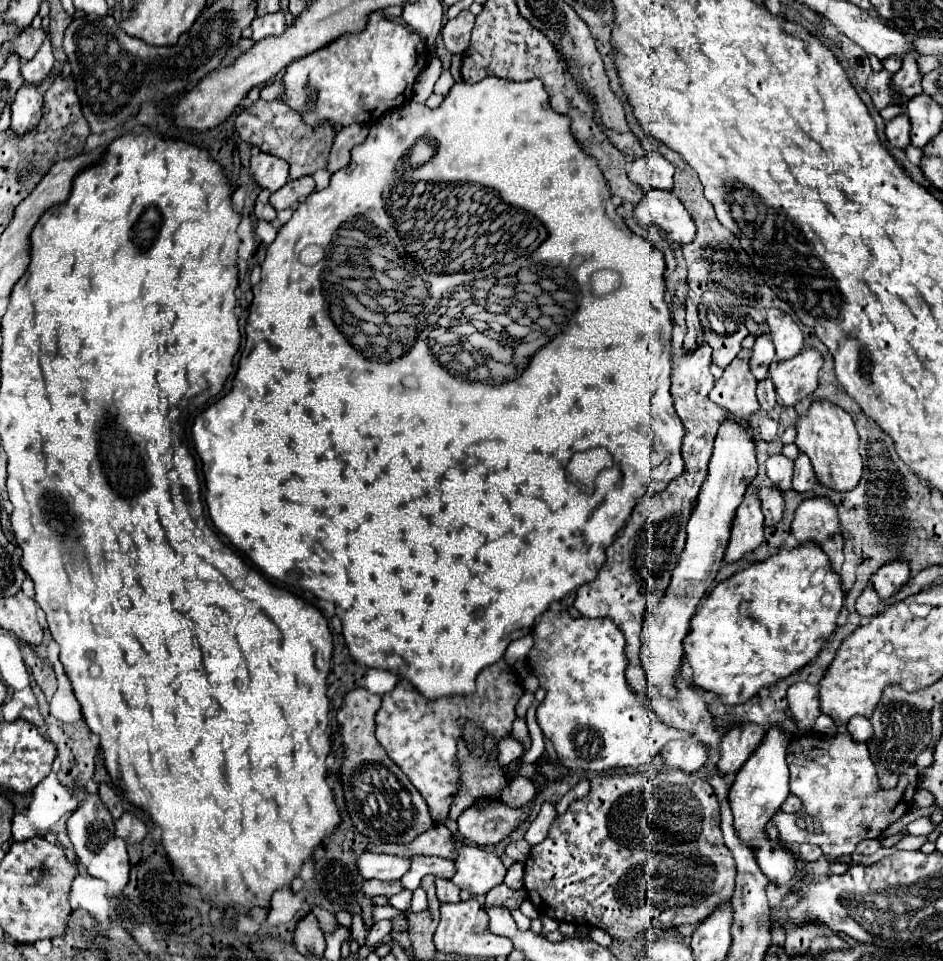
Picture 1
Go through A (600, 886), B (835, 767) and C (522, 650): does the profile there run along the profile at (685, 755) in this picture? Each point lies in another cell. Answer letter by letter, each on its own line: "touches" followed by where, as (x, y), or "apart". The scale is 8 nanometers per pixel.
A: touches (680, 770)
B: apart
C: apart

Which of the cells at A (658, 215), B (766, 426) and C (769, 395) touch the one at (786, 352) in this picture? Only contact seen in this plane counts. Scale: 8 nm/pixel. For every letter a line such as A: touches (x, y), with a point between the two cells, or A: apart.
A: apart
B: apart
C: apart

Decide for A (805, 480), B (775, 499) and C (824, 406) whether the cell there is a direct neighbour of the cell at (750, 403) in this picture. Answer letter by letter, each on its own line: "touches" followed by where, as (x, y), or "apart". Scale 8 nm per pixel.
A: apart
B: apart
C: apart

